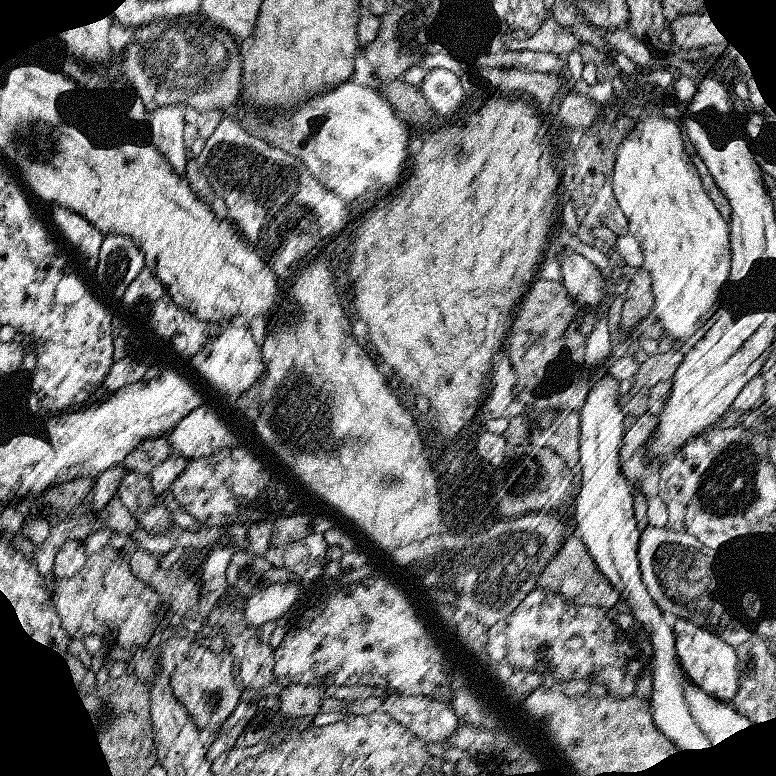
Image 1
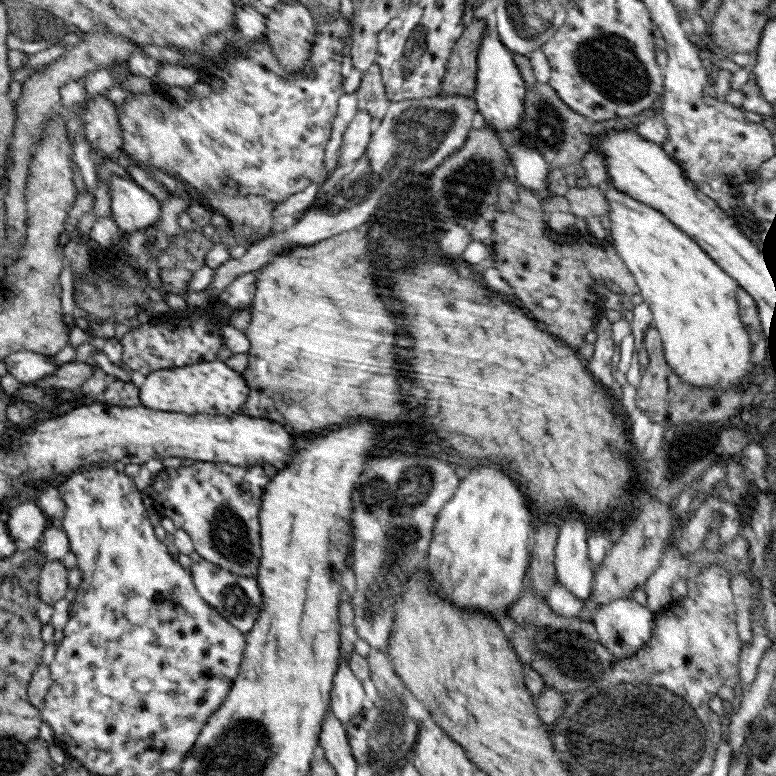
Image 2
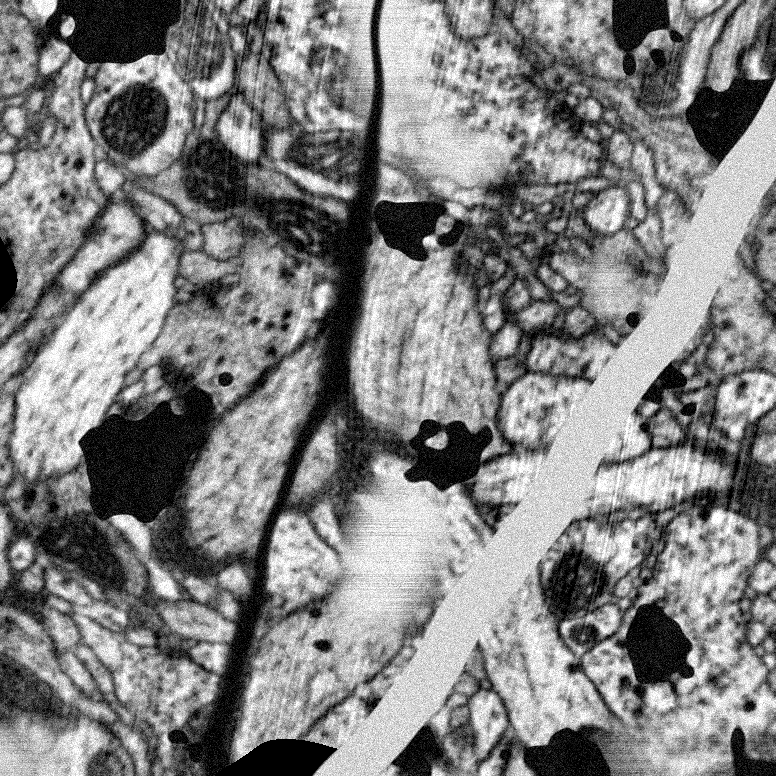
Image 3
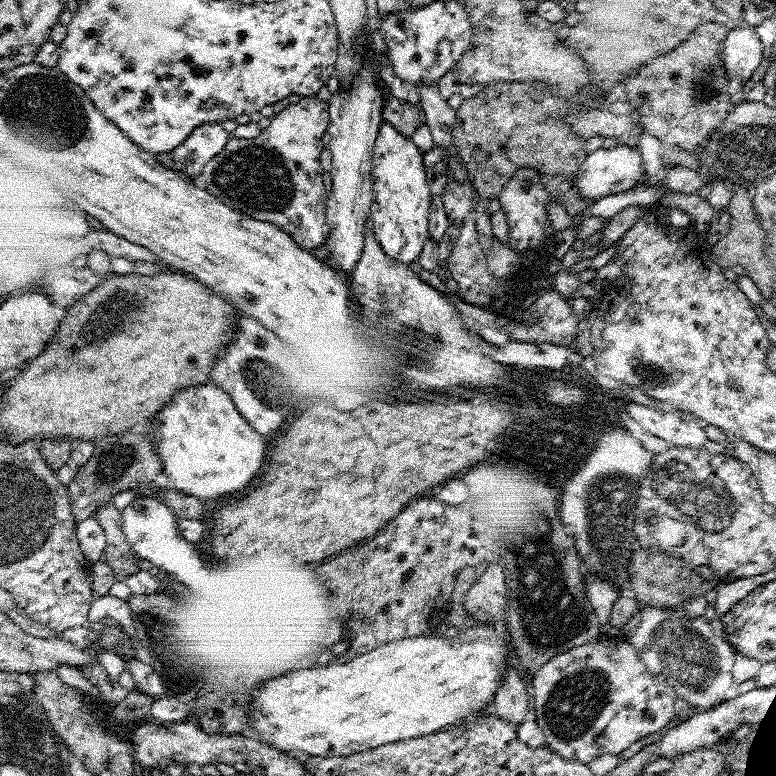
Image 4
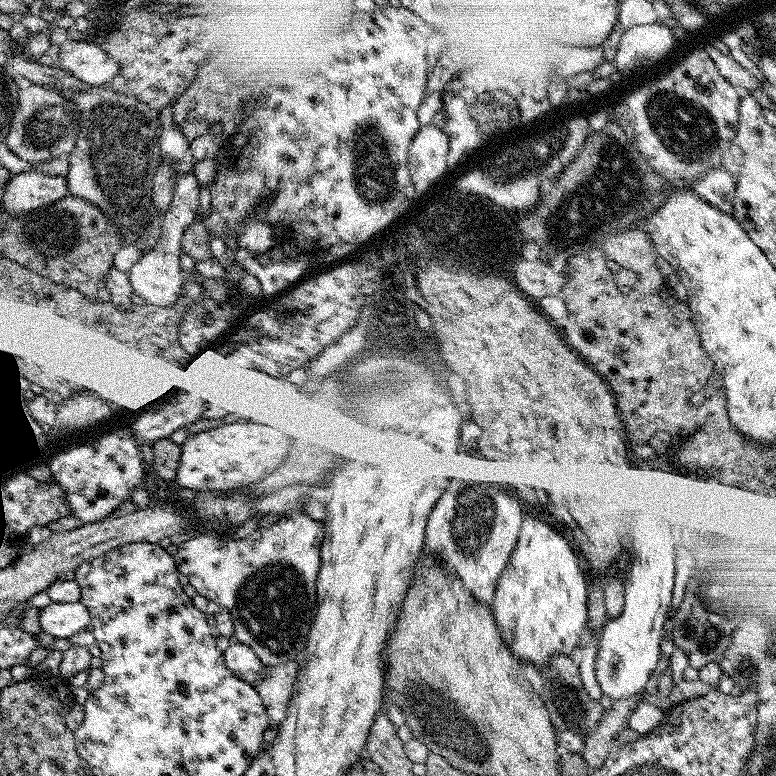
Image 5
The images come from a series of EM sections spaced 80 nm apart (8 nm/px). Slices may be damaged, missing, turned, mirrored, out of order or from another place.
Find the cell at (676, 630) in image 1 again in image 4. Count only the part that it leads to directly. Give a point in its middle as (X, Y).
(771, 618)

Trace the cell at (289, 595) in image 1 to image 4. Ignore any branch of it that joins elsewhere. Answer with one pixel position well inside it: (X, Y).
(611, 169)

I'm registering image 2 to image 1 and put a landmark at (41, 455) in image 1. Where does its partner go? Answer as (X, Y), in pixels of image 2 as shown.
(50, 444)

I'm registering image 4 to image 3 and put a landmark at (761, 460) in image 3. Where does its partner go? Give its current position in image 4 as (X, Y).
(382, 7)

